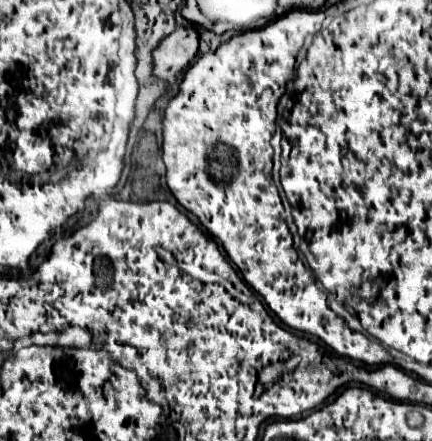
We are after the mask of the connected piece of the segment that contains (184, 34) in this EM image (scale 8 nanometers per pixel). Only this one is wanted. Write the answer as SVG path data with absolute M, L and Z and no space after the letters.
M177 27L153 49L153 75L163 81L175 81L175 75L195 57L197 47L197 31L193 27Z

